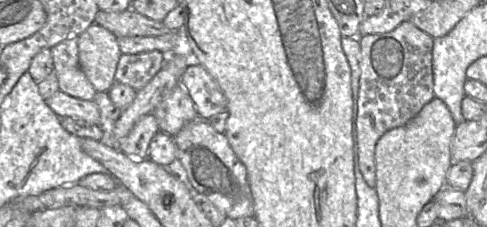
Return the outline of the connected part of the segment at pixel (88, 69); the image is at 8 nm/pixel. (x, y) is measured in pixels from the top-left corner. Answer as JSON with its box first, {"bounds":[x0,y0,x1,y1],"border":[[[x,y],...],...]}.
{"bounds":[78,23,121,92],"border":[[[93,23],[78,37],[80,66],[97,92],[109,92],[121,57],[117,37]]]}

